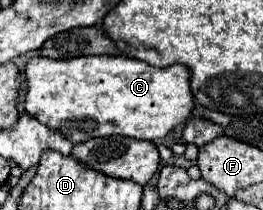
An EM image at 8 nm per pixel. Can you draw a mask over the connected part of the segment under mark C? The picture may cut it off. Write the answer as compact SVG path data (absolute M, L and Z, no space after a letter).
M36 56L26 62L24 74L28 84L24 112L50 130L60 132L72 144L80 144L96 136L130 136L136 140L158 140L164 138L174 126L186 122L194 108L194 96L190 92L190 72L180 64L154 68L142 60L126 56L80 56L70 60Z

